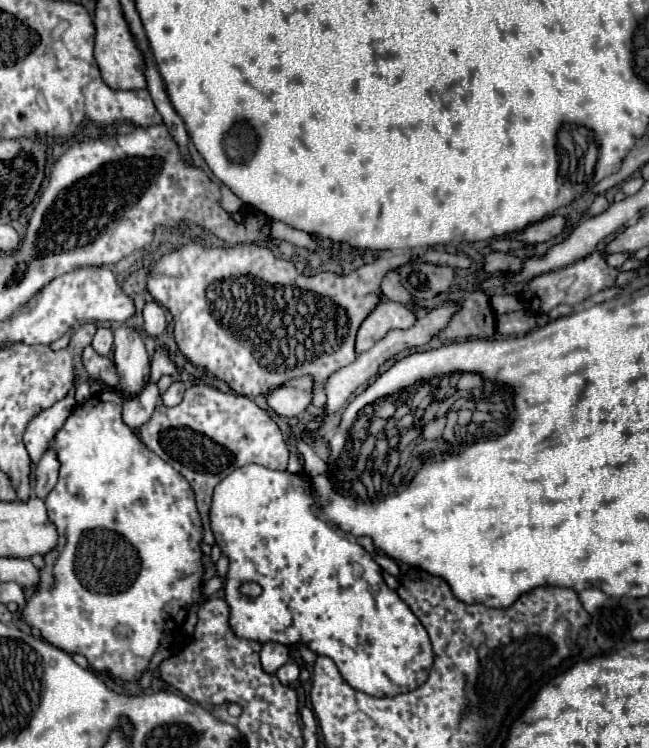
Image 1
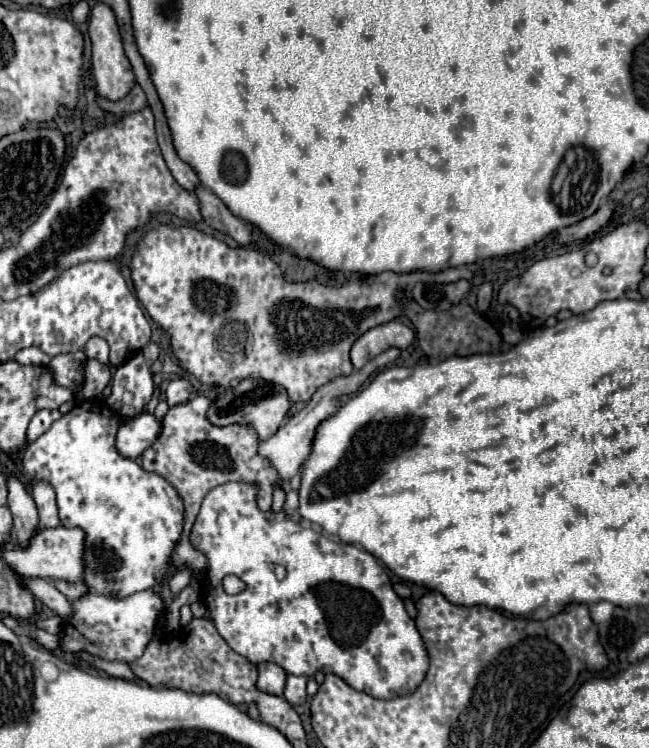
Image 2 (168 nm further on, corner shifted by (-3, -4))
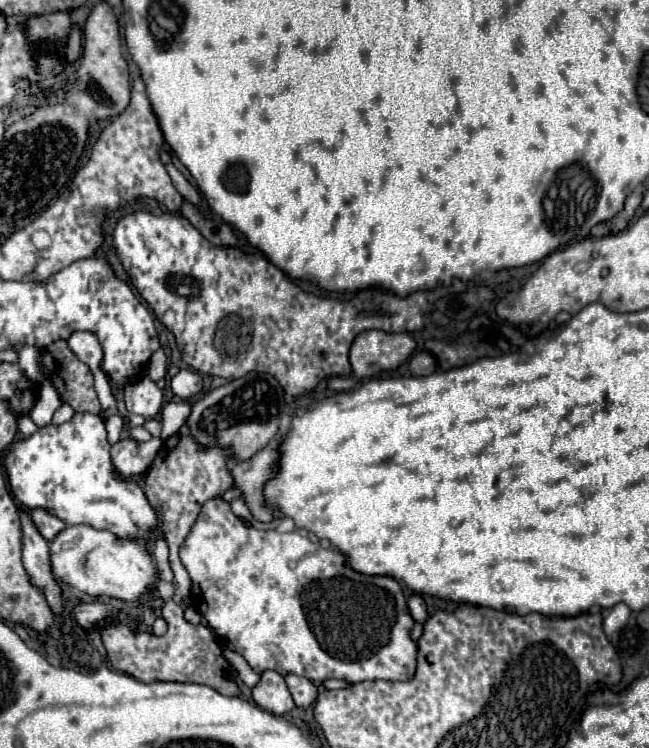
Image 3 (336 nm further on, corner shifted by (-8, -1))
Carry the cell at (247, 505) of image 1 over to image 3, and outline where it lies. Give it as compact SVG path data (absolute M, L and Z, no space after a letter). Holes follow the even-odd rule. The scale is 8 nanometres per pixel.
M212 497L210 501L204 503L204 509L200 511L200 517L196 519L196 525L190 529L186 541L180 547L180 559L192 579L192 585L196 591L190 593L194 607L204 615L204 619L208 621L208 627L218 635L220 643L236 653L240 653L248 665L254 671L266 671L266 669L274 669L282 675L294 673L294 675L302 675L308 677L314 683L322 683L328 677L334 679L344 679L348 683L360 683L360 681L410 681L416 673L416 655L418 655L418 647L416 641L412 641L410 631L414 625L414 619L408 611L406 605L406 597L404 591L400 587L400 583L388 575L364 575L354 571L352 567L348 567L346 557L342 551L332 549L332 547L322 547L320 543L310 541L308 537L300 535L298 531L290 531L290 533L278 533L278 531L262 531L262 529L254 529L244 525L244 521L240 517L236 517L230 509L230 503L226 503L222 497Z

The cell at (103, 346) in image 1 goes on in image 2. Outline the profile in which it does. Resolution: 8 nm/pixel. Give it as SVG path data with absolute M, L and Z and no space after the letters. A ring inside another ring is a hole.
M93 336L93 338L85 344L83 352L85 352L87 358L95 358L95 360L107 364L107 358L109 358L109 344L107 344L107 340L103 340L103 338L99 338L99 336Z

